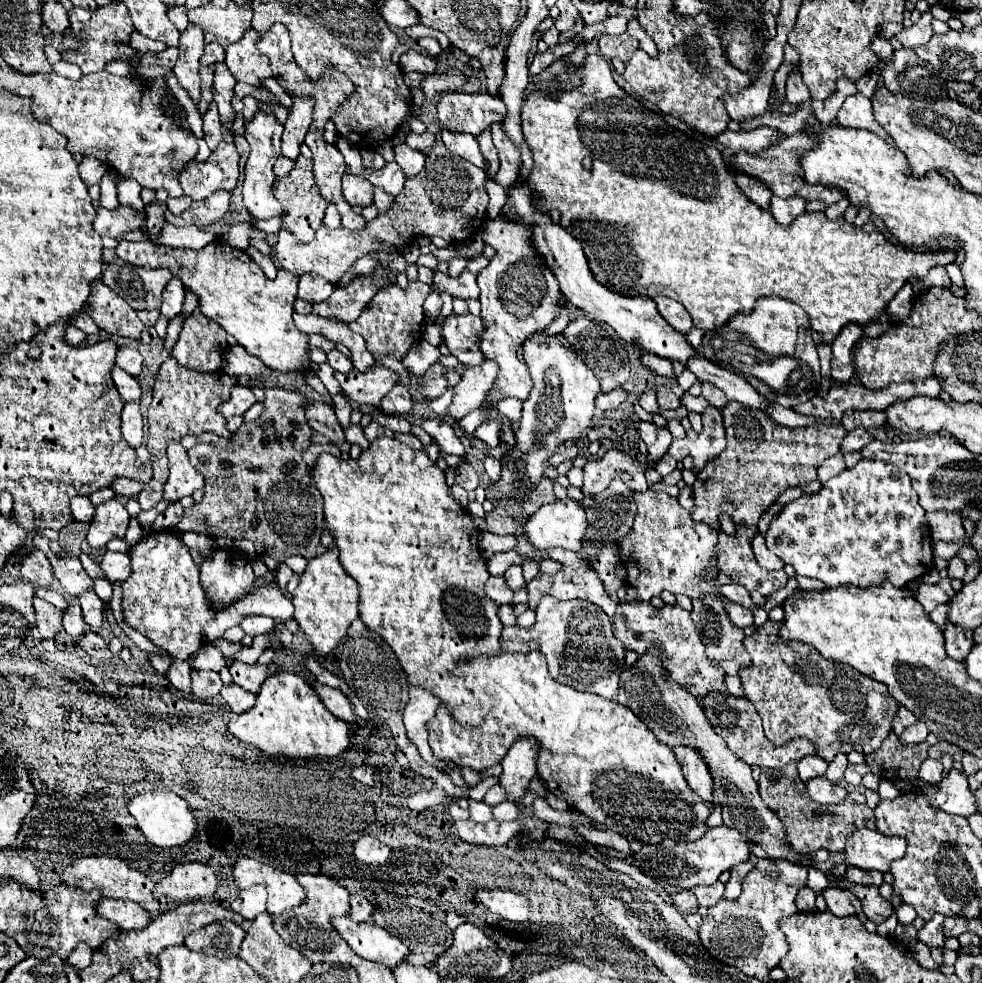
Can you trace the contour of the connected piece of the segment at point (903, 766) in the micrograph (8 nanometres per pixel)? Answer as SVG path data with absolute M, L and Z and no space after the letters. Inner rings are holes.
M892 733L878 751L874 751L866 757L866 763L868 763L870 771L882 779L886 779L886 777L914 779L914 777L918 777L922 761L928 757L928 749L930 749L928 743L902 747L902 743L898 741L898 735ZM916 755L920 755L920 761L910 761Z

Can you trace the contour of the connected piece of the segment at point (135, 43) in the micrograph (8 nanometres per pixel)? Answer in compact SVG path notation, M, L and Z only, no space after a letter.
M140 33L132 35L132 41L130 41L130 45L132 45L136 51L140 51L140 53L148 53L148 51L154 51L154 53L158 53L158 51L164 51L164 49L167 48L164 43L160 43L160 41L152 41L152 39L148 39L148 37L140 35Z

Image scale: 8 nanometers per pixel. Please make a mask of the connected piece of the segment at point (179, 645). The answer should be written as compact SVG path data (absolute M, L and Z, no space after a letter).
M174 531L150 533L130 549L132 575L122 581L122 609L126 623L148 637L156 647L174 659L190 659L202 645L202 627L214 617L204 589L198 581L200 571L188 547Z

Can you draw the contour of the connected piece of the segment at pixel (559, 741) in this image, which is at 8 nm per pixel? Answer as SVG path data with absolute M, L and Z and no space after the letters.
M540 651L526 655L500 653L476 659L460 659L448 677L448 685L458 689L472 689L480 717L476 725L464 727L456 723L452 715L448 715L448 707L438 707L434 719L428 723L428 733L430 747L440 759L484 771L492 765L498 765L516 739L532 737L538 741L538 777L546 783L546 789L552 795L562 797L572 809L606 825L606 829L640 843L658 843L666 837L682 839L690 827L704 825L714 809L712 803L702 801L688 787L672 749L662 745L628 707L602 699L600 695L582 693L556 683L550 677L546 659L540 655Z

